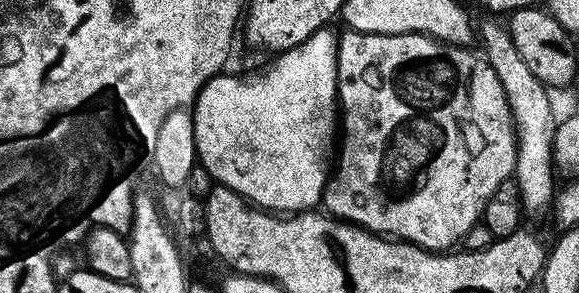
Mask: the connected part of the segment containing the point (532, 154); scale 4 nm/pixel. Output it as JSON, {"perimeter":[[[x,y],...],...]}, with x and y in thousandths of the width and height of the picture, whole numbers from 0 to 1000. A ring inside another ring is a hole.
{"perimeter":[[[836,58],[826,78],[826,133],[836,143],[834,184],[843,218],[860,249],[860,276],[867,276],[874,338],[884,375],[884,416],[891,427],[891,577],[888,608],[898,669],[905,689],[907,724],[945,724],[953,703],[955,676],[964,648],[964,601],[953,563],[953,485],[964,416],[964,389],[953,369],[948,300],[915,249],[908,208],[902,208],[902,181],[888,167],[888,140],[881,126],[876,89],[862,78],[862,61]]]}

